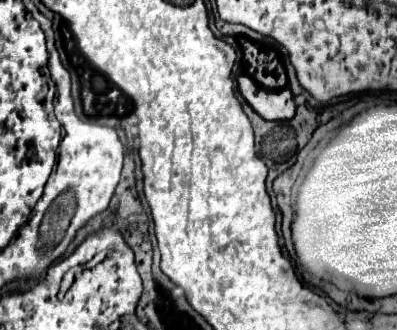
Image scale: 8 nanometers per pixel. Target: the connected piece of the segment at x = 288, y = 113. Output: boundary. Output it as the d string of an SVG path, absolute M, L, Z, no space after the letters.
M238 75L236 77L238 87L242 97L250 103L250 107L264 119L268 121L284 121L292 119L296 105L292 99L292 91L286 89L262 89L256 81L252 81L248 75Z

